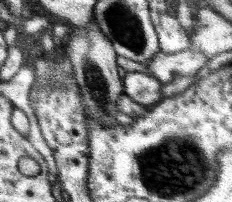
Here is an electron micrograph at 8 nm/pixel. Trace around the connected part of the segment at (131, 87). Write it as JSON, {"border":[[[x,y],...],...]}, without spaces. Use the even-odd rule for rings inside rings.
{"border":[[[128,72],[124,77],[124,93],[147,107],[158,104],[164,97],[160,94],[163,83],[143,72]]]}

